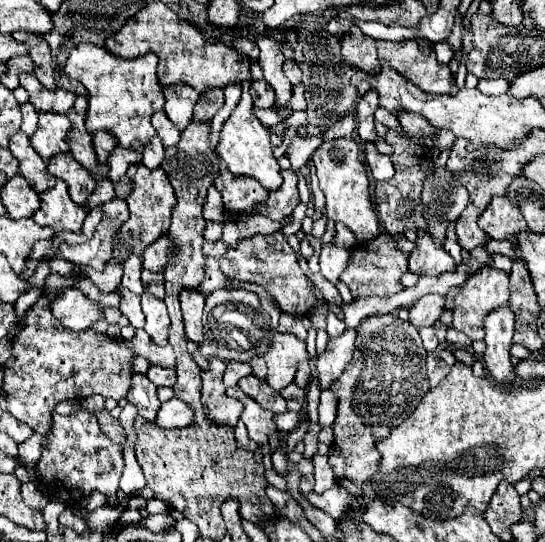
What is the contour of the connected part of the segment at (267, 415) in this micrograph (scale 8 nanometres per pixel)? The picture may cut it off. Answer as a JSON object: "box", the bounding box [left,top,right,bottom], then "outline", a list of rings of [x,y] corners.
{"box":[241,398,277,444],"outline":[[[245,398],[243,404],[245,404],[245,410],[241,414],[241,420],[247,426],[251,440],[255,440],[257,444],[269,444],[269,436],[277,430],[275,422],[273,422],[273,412],[261,408],[251,398]]]}

